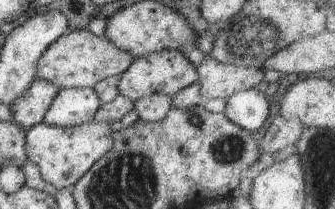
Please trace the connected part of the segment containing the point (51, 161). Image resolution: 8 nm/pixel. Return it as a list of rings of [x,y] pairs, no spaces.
[[[45,122],[35,124],[26,131],[26,154],[41,172],[43,179],[57,191],[70,188],[89,172],[95,161],[113,147],[111,127],[107,122],[89,122],[78,126],[59,127]]]

